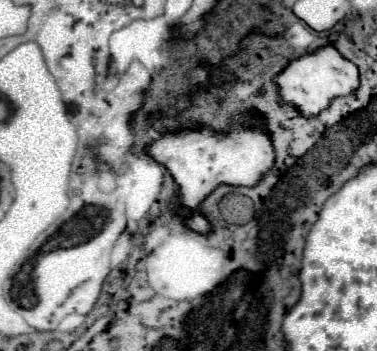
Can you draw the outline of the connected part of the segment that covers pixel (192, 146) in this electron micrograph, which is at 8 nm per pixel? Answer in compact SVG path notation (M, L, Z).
M250 124L250 128L242 126L230 132L216 132L208 126L194 128L194 130L180 130L180 132L164 132L158 140L150 142L146 154L158 164L162 164L174 182L178 184L180 206L190 212L184 216L184 224L202 234L210 234L210 222L202 212L198 212L202 200L214 192L214 188L222 184L230 186L254 186L262 176L274 166L274 148L270 144L270 136L258 128L258 124Z

